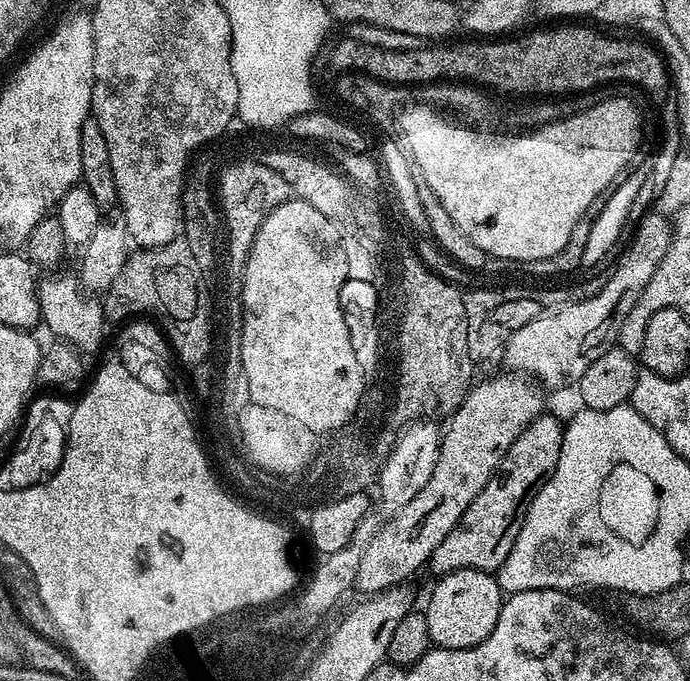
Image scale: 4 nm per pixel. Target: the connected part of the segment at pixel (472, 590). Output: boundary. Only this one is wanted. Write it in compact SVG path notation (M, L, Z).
M459 568L453 572L443 573L440 580L432 588L428 596L428 608L424 612L426 622L430 626L430 638L433 645L438 648L469 648L478 646L494 630L498 622L500 607L504 605L505 593L500 590L500 583L495 575L490 572L483 572L477 568Z

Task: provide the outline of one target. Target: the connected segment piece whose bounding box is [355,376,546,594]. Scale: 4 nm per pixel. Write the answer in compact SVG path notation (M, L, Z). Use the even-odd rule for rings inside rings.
M492 376L489 380L473 383L468 391L464 401L452 413L447 421L448 429L445 427L442 432L440 450L436 455L436 466L434 474L430 476L430 482L402 506L402 510L394 513L394 520L400 523L400 528L384 528L377 534L376 540L367 541L363 545L363 554L360 565L358 566L357 580L355 587L361 588L364 594L375 594L385 592L388 588L397 587L404 576L412 576L420 567L427 565L432 559L434 550L442 546L442 538L454 530L456 523L462 518L466 506L482 494L482 486L490 482L490 478L500 469L500 464L506 458L510 446L526 430L528 423L534 418L538 418L545 411L544 395L545 389L539 383L533 382L528 378L512 378L516 380L507 380L504 376ZM395 540L401 540L404 548L400 544L392 544Z

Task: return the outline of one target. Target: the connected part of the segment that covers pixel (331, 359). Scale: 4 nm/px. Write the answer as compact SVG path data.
M291 199L264 217L248 252L241 286L244 311L241 341L246 379L252 384L252 396L260 404L284 408L284 412L292 412L291 418L304 420L311 428L340 424L360 396L358 369L356 363L350 362L348 332L344 332L344 320L340 320L340 308L336 308L340 280L344 280L344 252L336 244L332 224L320 212L312 212L308 204L296 204Z

